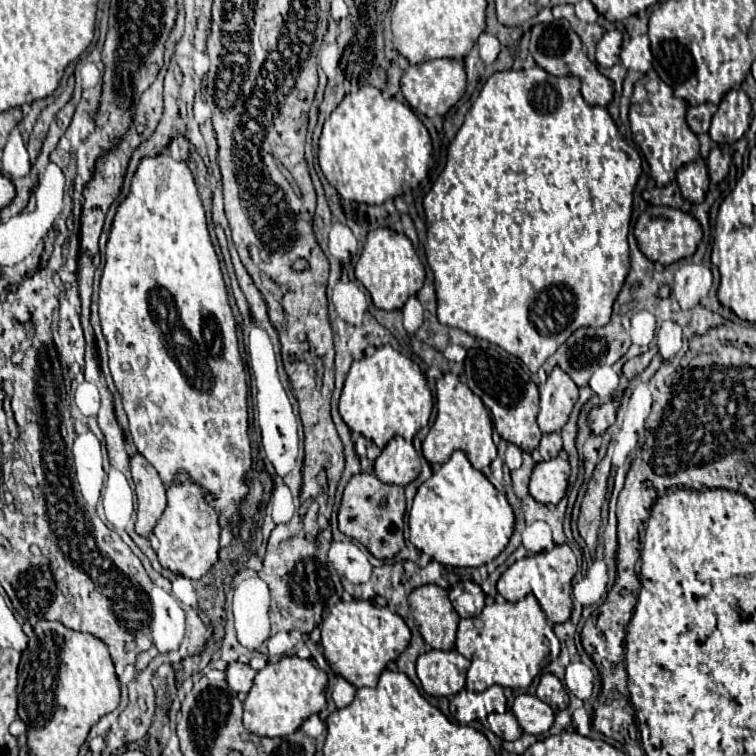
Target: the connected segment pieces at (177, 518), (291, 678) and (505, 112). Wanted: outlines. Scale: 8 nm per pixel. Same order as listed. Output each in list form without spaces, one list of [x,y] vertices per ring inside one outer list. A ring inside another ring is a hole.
[[[176,473],[172,485],[166,485],[166,497],[168,505],[154,529],[154,535],[158,539],[158,561],[162,563],[162,567],[168,567],[176,575],[200,579],[218,559],[222,531],[218,513],[206,501],[206,491],[202,489],[202,485],[192,481],[188,473]]]
[[[296,655],[268,663],[254,677],[254,685],[244,701],[244,727],[260,737],[284,737],[294,733],[304,719],[326,707],[328,677],[310,659]]]
[[[532,67],[532,69],[520,69],[520,71],[498,71],[494,73],[486,85],[482,87],[478,99],[474,101],[474,105],[470,107],[470,111],[466,113],[466,119],[464,119],[464,125],[458,129],[454,141],[450,143],[448,147],[448,159],[446,159],[446,167],[444,171],[440,173],[440,177],[436,179],[436,183],[432,185],[430,193],[424,197],[424,213],[426,213],[426,227],[428,227],[428,241],[426,241],[426,259],[428,259],[428,265],[432,267],[434,277],[434,285],[436,285],[436,301],[438,301],[438,321],[442,325],[450,325],[450,327],[458,327],[478,339],[484,339],[484,341],[490,341],[498,347],[502,347],[504,351],[508,351],[510,355],[518,357],[532,373],[536,373],[544,361],[556,353],[556,349],[580,327],[604,327],[608,321],[610,321],[610,311],[612,311],[612,303],[616,299],[616,295],[620,293],[622,285],[624,285],[624,279],[628,275],[628,269],[630,269],[630,249],[628,249],[628,231],[630,231],[630,213],[632,213],[632,193],[634,193],[634,187],[636,187],[636,181],[640,177],[640,171],[642,171],[642,157],[640,153],[630,147],[622,135],[618,133],[616,129],[616,123],[612,121],[610,113],[604,109],[604,107],[590,107],[582,95],[580,95],[580,79],[578,77],[556,77],[556,75],[550,75],[546,73],[542,67]]]

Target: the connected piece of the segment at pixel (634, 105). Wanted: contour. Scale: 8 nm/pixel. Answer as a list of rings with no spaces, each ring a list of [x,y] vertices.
[[[642,77],[634,85],[634,95],[630,103],[630,129],[634,135],[634,143],[640,147],[642,155],[646,157],[650,165],[652,179],[656,181],[658,187],[664,187],[670,181],[674,181],[676,171],[682,165],[698,159],[700,143],[686,123],[688,103],[684,99],[674,97],[674,91],[662,81],[658,83],[656,93],[650,93],[646,89],[646,83],[648,83],[648,77]]]

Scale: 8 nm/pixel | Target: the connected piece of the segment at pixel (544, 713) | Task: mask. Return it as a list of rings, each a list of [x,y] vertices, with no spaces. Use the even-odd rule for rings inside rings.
[[[528,693],[516,697],[512,705],[512,713],[516,715],[520,727],[530,735],[542,735],[554,723],[554,711],[536,695],[528,695]]]

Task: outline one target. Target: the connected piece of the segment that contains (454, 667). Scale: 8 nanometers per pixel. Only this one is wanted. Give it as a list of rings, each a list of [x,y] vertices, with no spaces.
[[[432,649],[418,657],[416,673],[420,677],[422,689],[428,695],[446,697],[464,689],[468,665],[470,661],[456,653],[456,649],[450,651]]]

